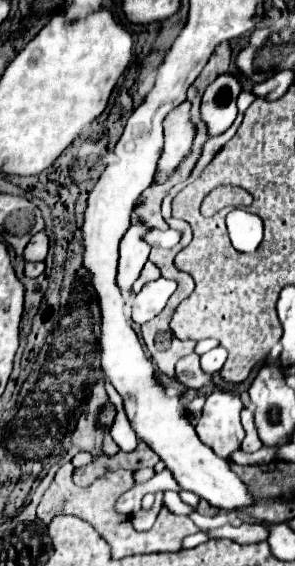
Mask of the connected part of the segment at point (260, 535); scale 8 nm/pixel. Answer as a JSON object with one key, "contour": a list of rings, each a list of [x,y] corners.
{"contour":[[[226,524],[218,530],[208,532],[212,538],[230,538],[236,542],[262,542],[268,538],[268,530],[262,526],[250,526],[250,524],[242,524],[238,528]]]}

